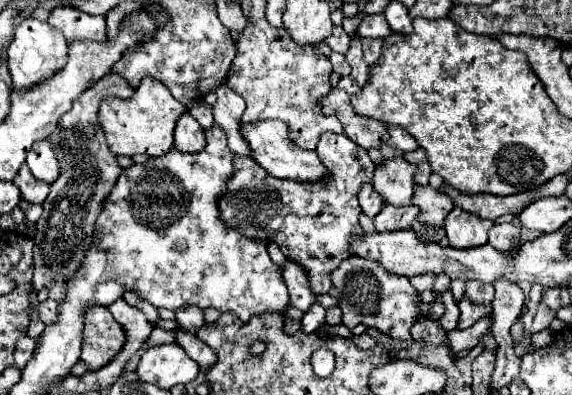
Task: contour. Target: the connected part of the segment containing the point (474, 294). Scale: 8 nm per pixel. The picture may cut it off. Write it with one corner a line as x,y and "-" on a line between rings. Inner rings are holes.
467,281
465,293
473,305
491,305
493,301
493,285
483,283
483,281

